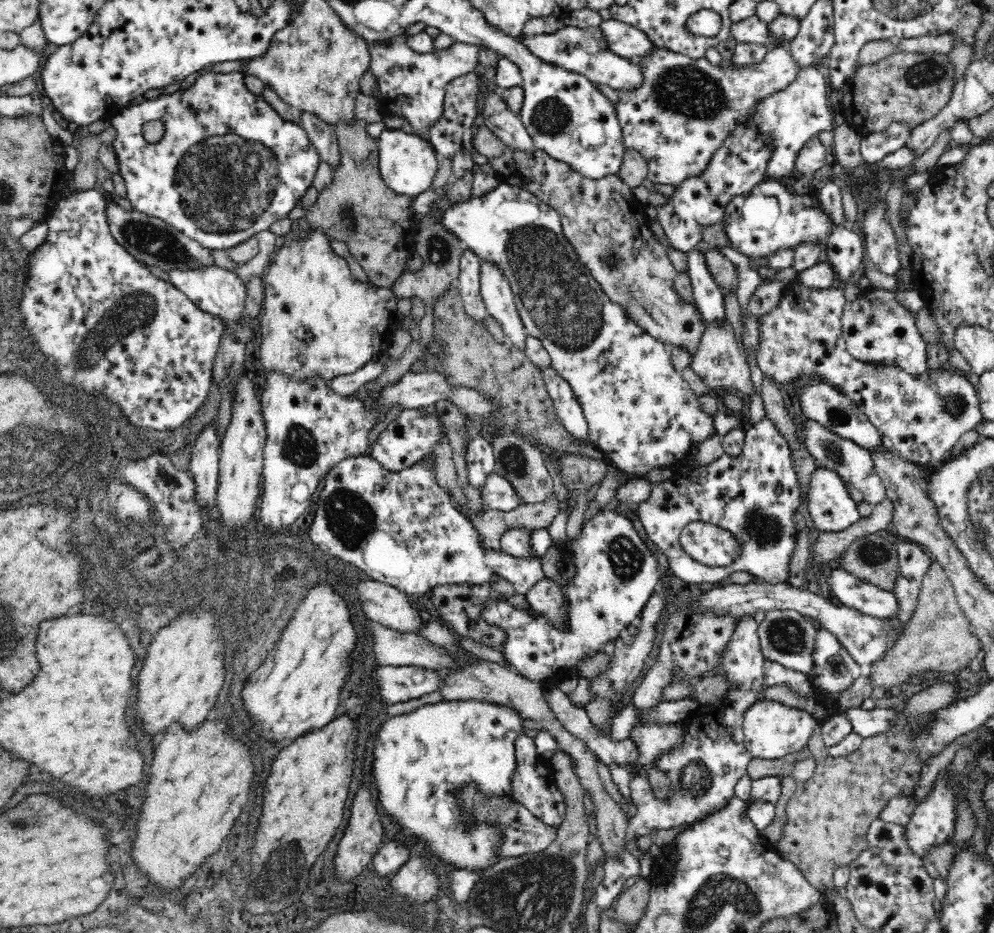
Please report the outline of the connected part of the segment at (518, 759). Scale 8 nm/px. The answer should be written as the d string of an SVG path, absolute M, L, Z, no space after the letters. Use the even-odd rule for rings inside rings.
M526 731L516 734L514 766L512 766L512 774L510 774L510 795L516 802L523 804L532 813L534 819L538 819L546 827L556 830L564 822L567 804L562 787L558 787L558 781L556 781L556 775L550 762L549 758L544 758L538 753L533 733Z

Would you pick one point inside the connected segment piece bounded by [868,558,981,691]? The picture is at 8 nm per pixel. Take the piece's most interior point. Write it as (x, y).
(939, 638)

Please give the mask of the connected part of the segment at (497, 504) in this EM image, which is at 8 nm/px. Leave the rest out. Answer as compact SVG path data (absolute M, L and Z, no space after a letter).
M490 475L480 490L486 509L512 510L523 502L516 487L504 477Z

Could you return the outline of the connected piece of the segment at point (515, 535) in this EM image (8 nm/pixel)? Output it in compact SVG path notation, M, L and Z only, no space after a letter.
M527 526L509 527L501 536L501 550L514 558L538 561L540 554L533 545L533 532L536 528Z

